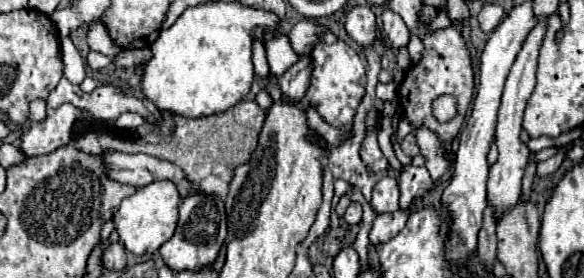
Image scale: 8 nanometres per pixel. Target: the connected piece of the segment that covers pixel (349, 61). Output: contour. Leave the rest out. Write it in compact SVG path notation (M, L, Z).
M334 41L334 43L318 43L312 49L312 61L314 61L314 71L312 71L312 81L306 93L306 99L310 99L312 105L318 107L320 117L330 123L332 127L350 127L354 111L364 95L364 81L366 81L366 69L358 53L346 45L344 41Z

